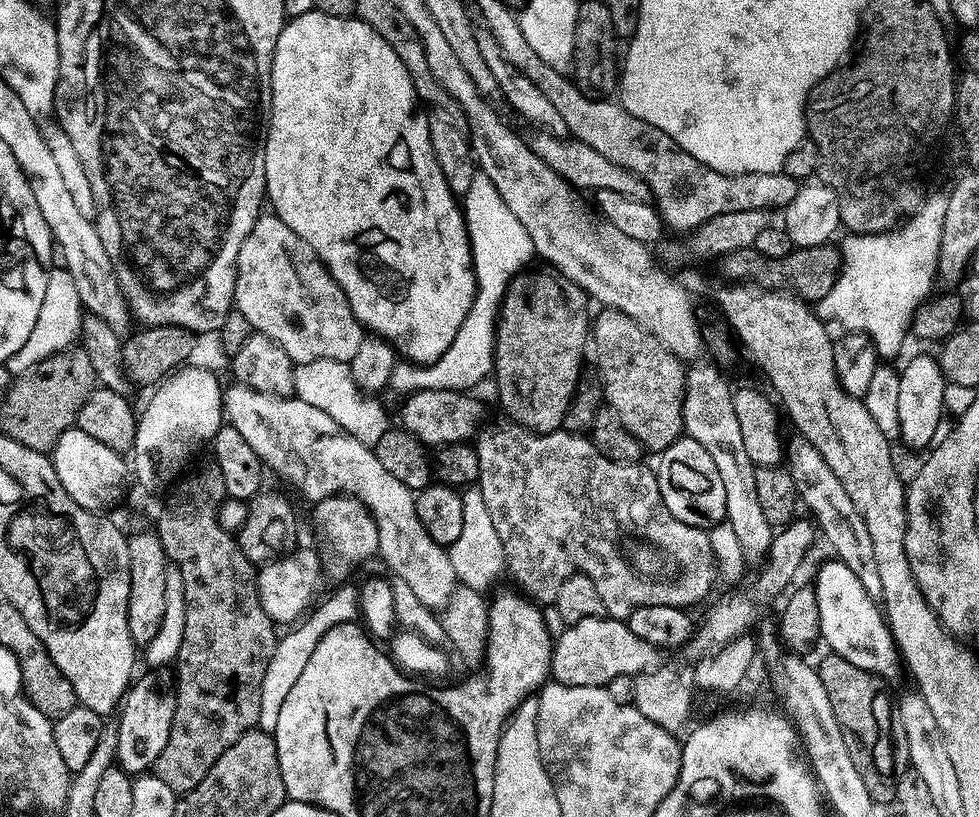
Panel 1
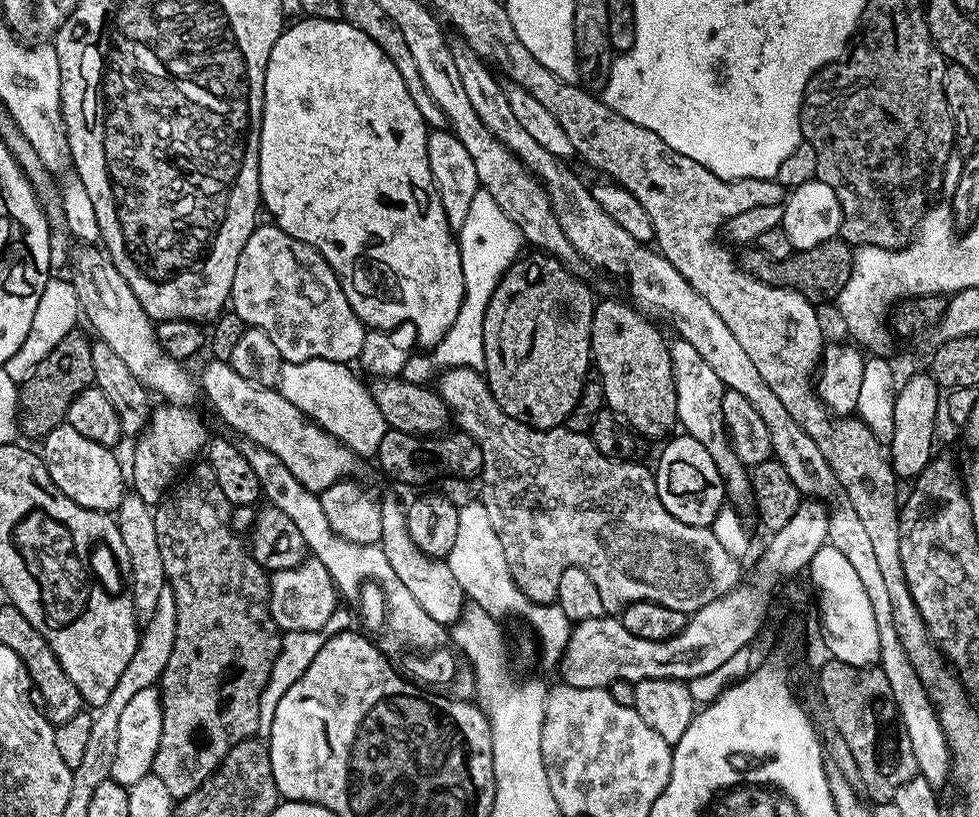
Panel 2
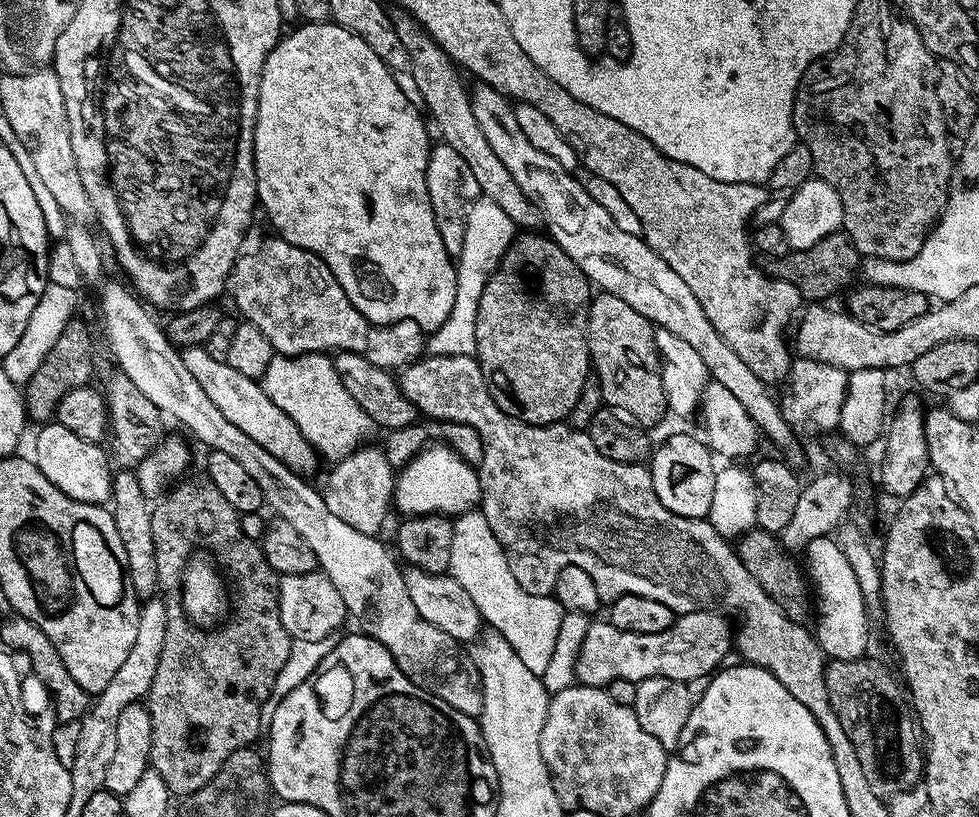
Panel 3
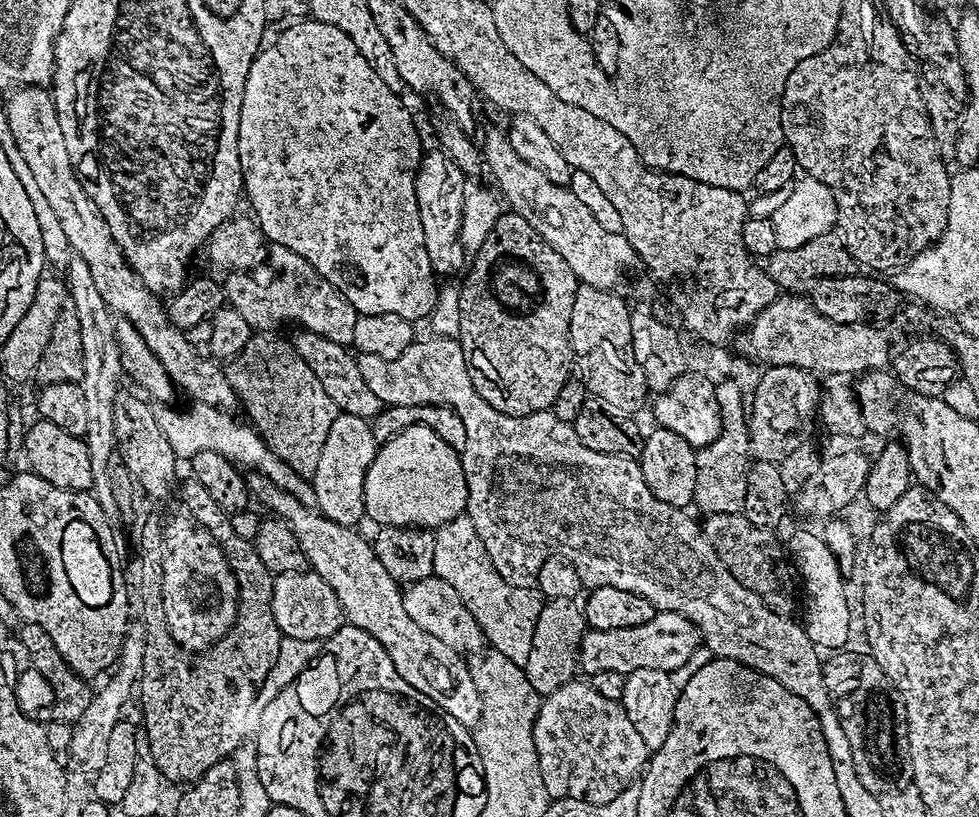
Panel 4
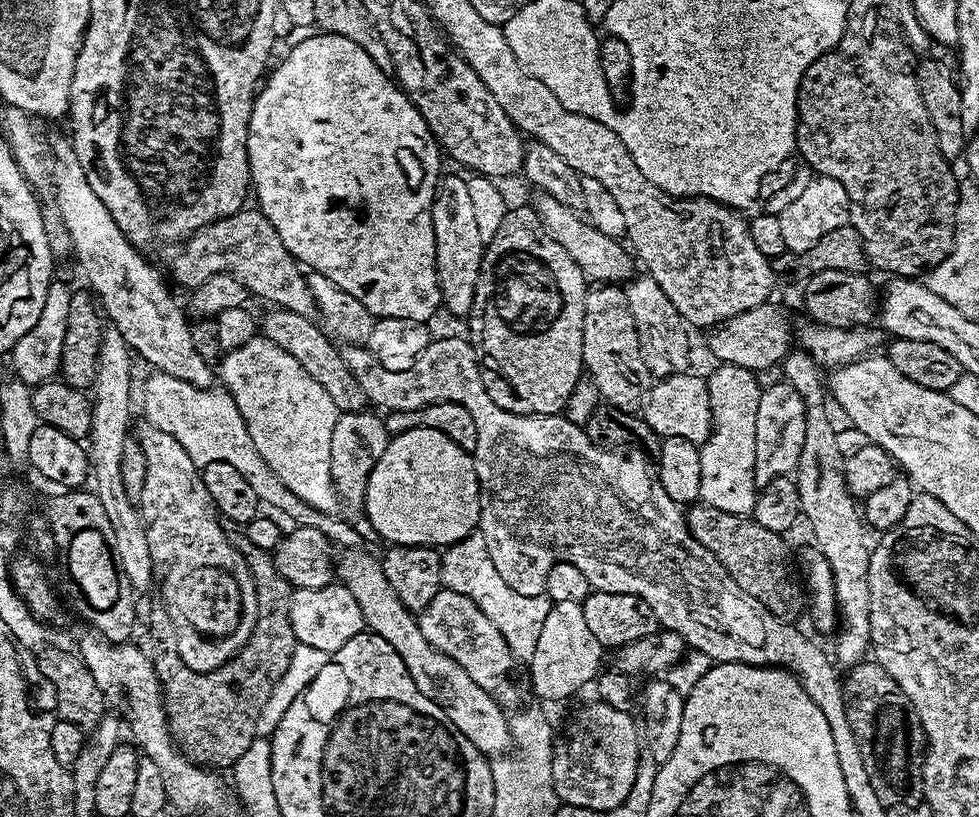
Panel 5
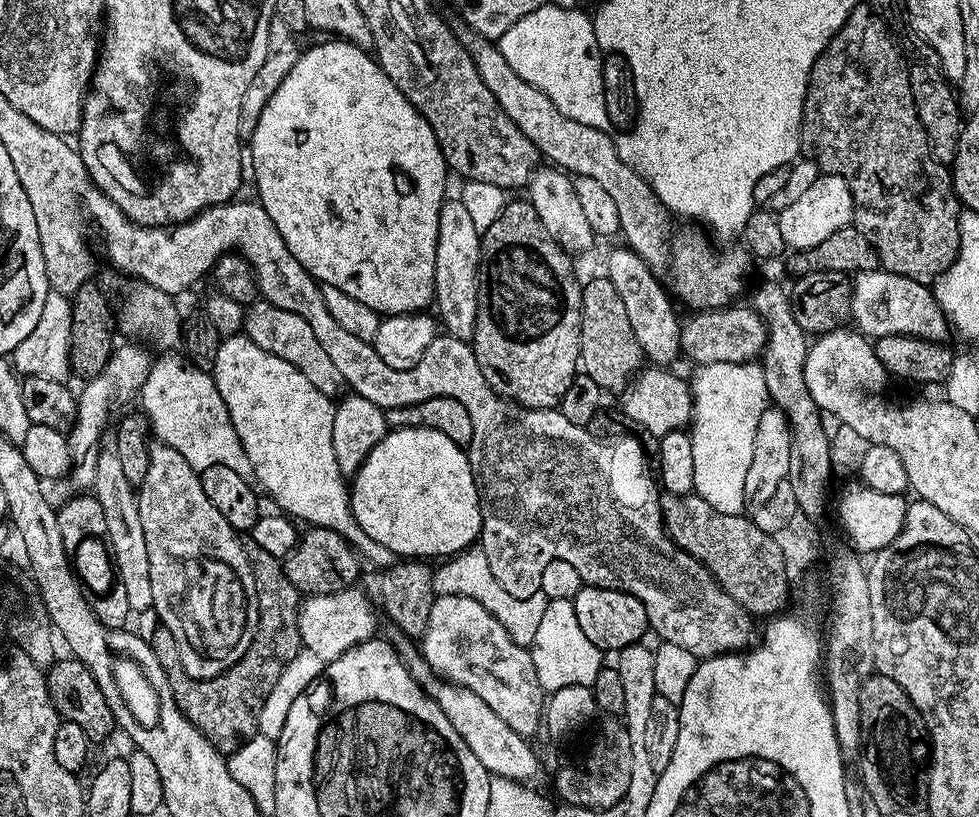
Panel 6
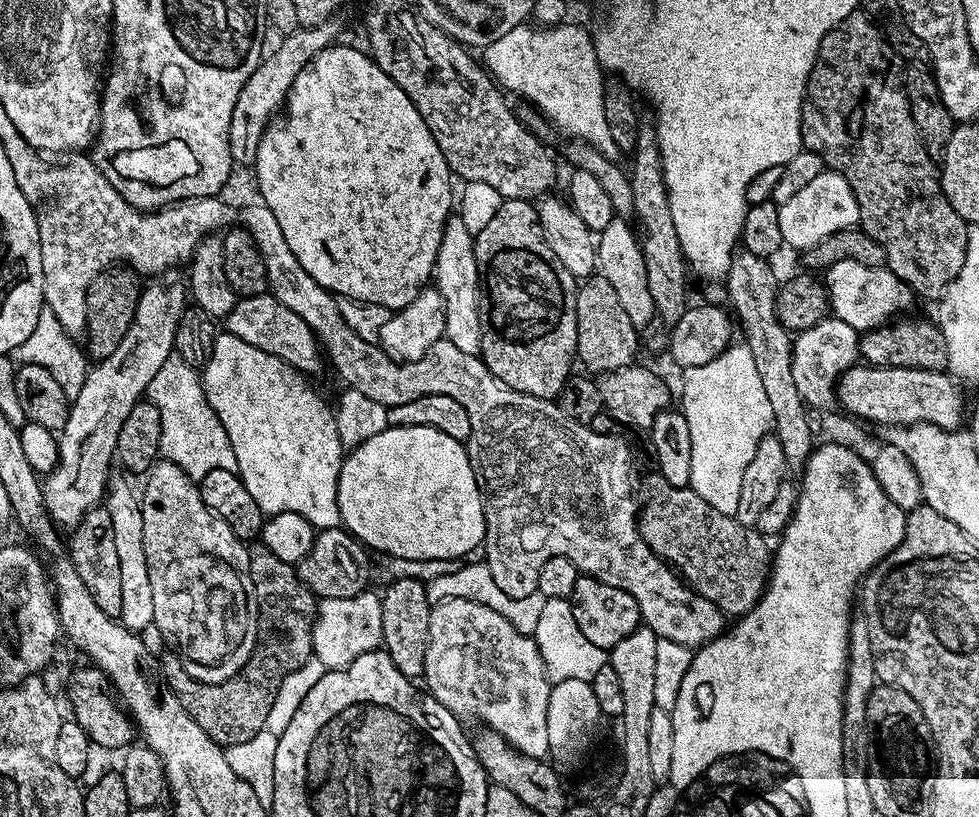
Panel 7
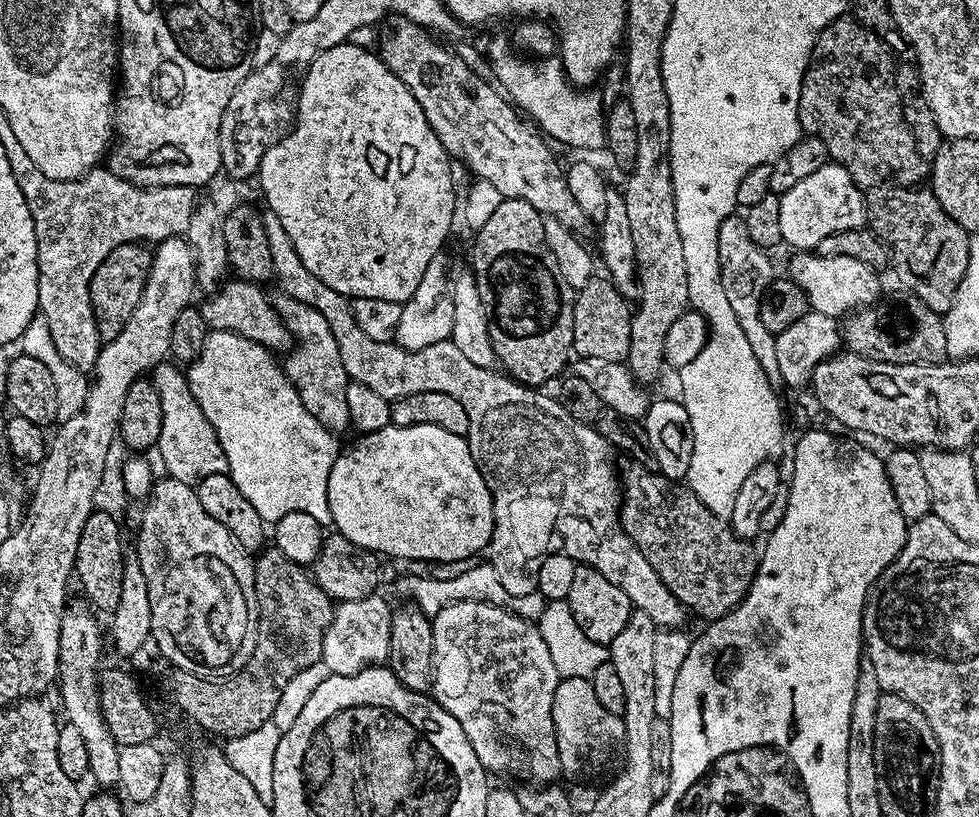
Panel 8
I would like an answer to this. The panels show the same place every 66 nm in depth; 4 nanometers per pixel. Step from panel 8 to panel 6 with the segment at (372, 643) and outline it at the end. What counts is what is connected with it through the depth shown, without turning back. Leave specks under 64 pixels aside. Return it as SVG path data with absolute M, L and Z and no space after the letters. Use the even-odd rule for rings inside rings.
M344 586L339 590L308 596L300 605L300 643L307 651L318 654L325 662L337 660L346 650L364 640L373 639L376 632L376 616L372 604L359 592L359 587Z

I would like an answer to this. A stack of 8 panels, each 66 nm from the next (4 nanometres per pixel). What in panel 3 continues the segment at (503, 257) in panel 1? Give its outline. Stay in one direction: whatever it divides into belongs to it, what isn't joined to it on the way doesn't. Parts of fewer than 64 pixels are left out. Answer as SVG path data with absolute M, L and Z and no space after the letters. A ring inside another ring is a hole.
M477 198L468 205L466 218L466 238L462 238L462 250L456 265L456 297L454 310L442 326L431 333L426 340L426 352L429 356L475 356L476 323L478 322L478 302L482 302L482 290L492 277L494 269L507 254L512 241L518 235L517 225L498 206L498 202L487 198Z

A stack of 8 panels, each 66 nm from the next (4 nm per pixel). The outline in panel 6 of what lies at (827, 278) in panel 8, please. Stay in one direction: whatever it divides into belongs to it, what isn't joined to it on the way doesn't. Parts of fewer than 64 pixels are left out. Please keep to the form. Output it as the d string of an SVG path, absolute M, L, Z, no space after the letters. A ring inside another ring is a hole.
M883 270L855 273L850 283L852 286L850 320L855 331L861 332L863 336L873 341L881 340L884 336L917 336L923 340L947 341L950 321L940 308L929 285L914 282L914 278L902 278L902 274Z

